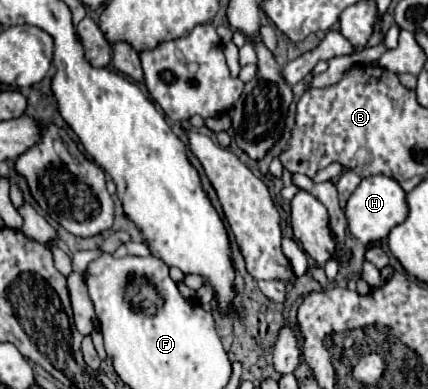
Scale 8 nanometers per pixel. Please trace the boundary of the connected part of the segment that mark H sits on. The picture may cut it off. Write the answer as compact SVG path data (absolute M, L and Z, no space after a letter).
M370 176L360 182L360 186L354 190L346 204L346 218L348 228L354 238L358 238L362 244L372 244L390 234L390 230L398 224L402 224L408 216L408 204L406 204L406 192L400 188L400 184L388 176Z

